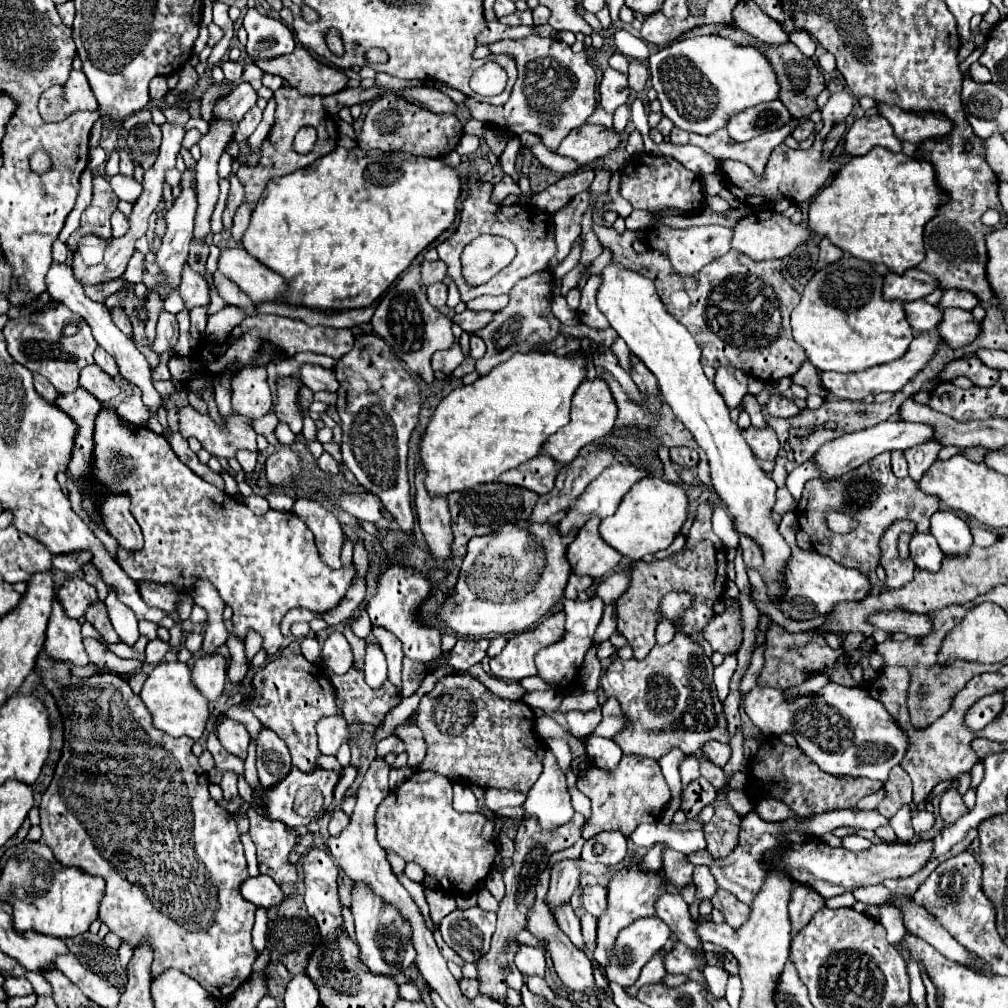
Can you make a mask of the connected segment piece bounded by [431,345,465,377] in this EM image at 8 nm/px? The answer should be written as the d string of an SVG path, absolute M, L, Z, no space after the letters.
M453 345L451 349L447 351L437 351L431 359L431 367L433 371L441 371L445 373L445 377L451 377L453 369L463 361L463 353L461 353L461 347L459 345Z

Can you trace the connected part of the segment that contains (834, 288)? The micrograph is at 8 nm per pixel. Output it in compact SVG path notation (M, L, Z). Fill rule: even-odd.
M841 257L839 261L815 271L811 281L805 285L801 303L791 313L793 337L805 349L817 371L857 373L895 361L907 353L913 339L903 301L923 299L937 287L939 281L919 269L909 269L905 275L887 273L883 287L883 275L873 263L857 257Z

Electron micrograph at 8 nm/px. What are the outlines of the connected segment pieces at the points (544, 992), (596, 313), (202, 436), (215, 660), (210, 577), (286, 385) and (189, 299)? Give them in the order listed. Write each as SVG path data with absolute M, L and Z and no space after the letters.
M534 976L528 977L527 980L525 979L525 982L526 981L529 990L532 993L534 993L535 995L546 997L546 999L553 1005L555 995L553 991L548 986L546 986L546 981L544 979Z
M591 275L589 281L585 283L585 287L581 289L581 305L577 309L579 313L579 321L589 325L589 327L595 327L595 329L605 329L609 327L605 315L597 309L597 303L595 303L595 291L599 287L599 275Z
M191 405L179 409L179 431L185 439L195 437L203 449L213 457L235 457L237 449L257 451L257 433L251 427L253 419L233 411L231 417L223 417L223 429L207 413L199 413Z
M223 653L201 655L193 665L193 683L209 699L221 697L227 677L227 657Z
M103 405L99 409L95 417L93 441L91 479L95 479L95 487L99 485L103 495L107 495L107 491L111 495L117 495L119 491L129 495L131 515L137 519L145 537L145 547L141 551L127 551L123 547L117 549L117 563L121 569L135 581L145 579L161 585L171 583L179 593L193 591L197 581L211 581L221 599L233 609L231 633L237 639L245 641L247 631L257 631L263 637L261 649L265 649L267 655L275 655L284 640L280 630L281 619L289 609L307 607L315 613L325 613L343 599L345 591L353 583L353 565L331 571L319 559L313 533L295 513L269 509L261 517L253 515L245 503L219 491L211 483L197 477L187 465L183 465L163 435L127 423L115 413L111 405Z
M279 377L277 379L275 415L279 421L285 421L293 433L301 433L301 427L303 427L301 411L297 405L299 387L301 387L301 381L295 377Z
M189 265L183 269L183 281L181 281L179 293L181 293L181 299L185 301L185 309L209 305L207 281L201 275L197 275L195 271L191 271Z

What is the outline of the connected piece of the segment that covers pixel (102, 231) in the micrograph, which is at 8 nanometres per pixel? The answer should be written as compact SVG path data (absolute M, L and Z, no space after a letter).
M93 177L93 201L81 215L81 225L75 229L75 233L67 239L67 247L75 251L79 245L79 239L93 233L97 237L109 239L111 237L111 223L109 215L117 209L117 195L113 193L109 181L105 177Z

